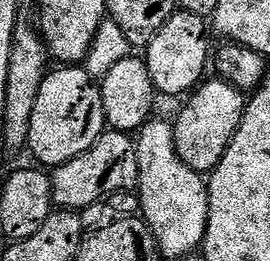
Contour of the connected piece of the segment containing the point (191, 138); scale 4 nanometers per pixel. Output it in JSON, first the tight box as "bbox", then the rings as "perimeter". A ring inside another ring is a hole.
{"bbox":[175,78,247,174],"perimeter":[[[221,78],[202,83],[190,99],[189,106],[175,120],[175,148],[185,163],[200,174],[209,174],[223,160],[228,146],[243,123],[247,98],[239,88]]]}

